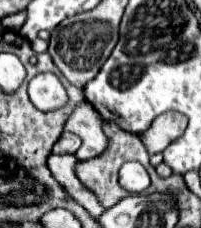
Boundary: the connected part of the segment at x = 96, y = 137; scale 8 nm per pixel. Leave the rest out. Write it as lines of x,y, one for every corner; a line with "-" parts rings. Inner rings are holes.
79,102
71,116
65,122
65,130
71,134
77,134
83,144
75,152
79,160
89,160
99,156
107,148
107,136
101,130
103,118
95,112
95,108
89,102

